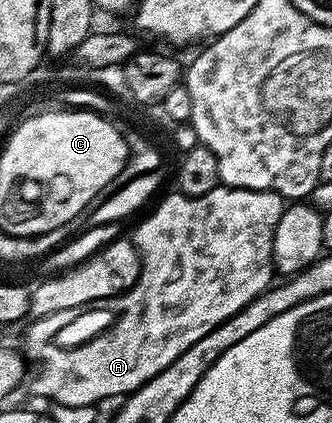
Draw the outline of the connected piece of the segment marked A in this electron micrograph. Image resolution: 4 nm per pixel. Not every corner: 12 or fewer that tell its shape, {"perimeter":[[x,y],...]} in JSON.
{"perimeter":[[172,192],[136,228],[115,322],[28,326],[27,389],[130,396],[272,285],[284,198]]}

